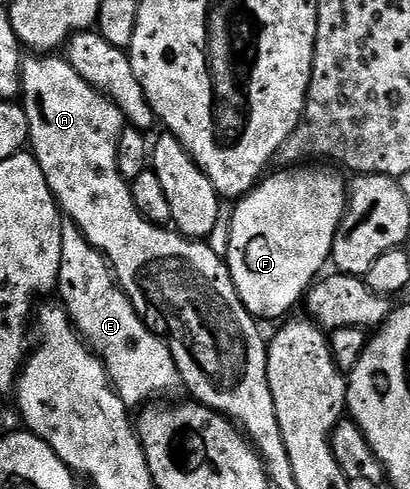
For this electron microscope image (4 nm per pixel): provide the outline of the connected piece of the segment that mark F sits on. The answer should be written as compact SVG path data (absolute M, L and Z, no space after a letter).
M287 167L284 173L272 172L234 206L225 260L241 303L256 319L264 317L267 321L278 322L286 318L286 313L306 298L307 290L331 261L333 239L347 213L349 189L345 181L343 185L342 179L327 169L330 168Z

